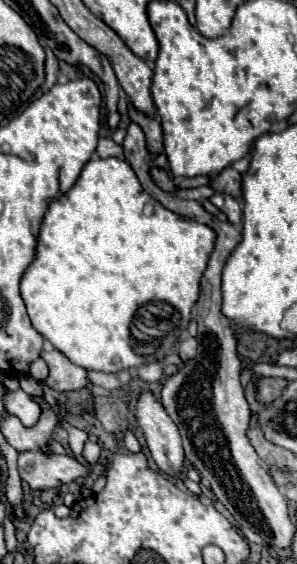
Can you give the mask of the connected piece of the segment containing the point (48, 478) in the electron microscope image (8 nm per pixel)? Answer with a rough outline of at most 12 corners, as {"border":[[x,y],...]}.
{"border":[[21,452],[19,476],[33,490],[89,476],[73,456]]}

